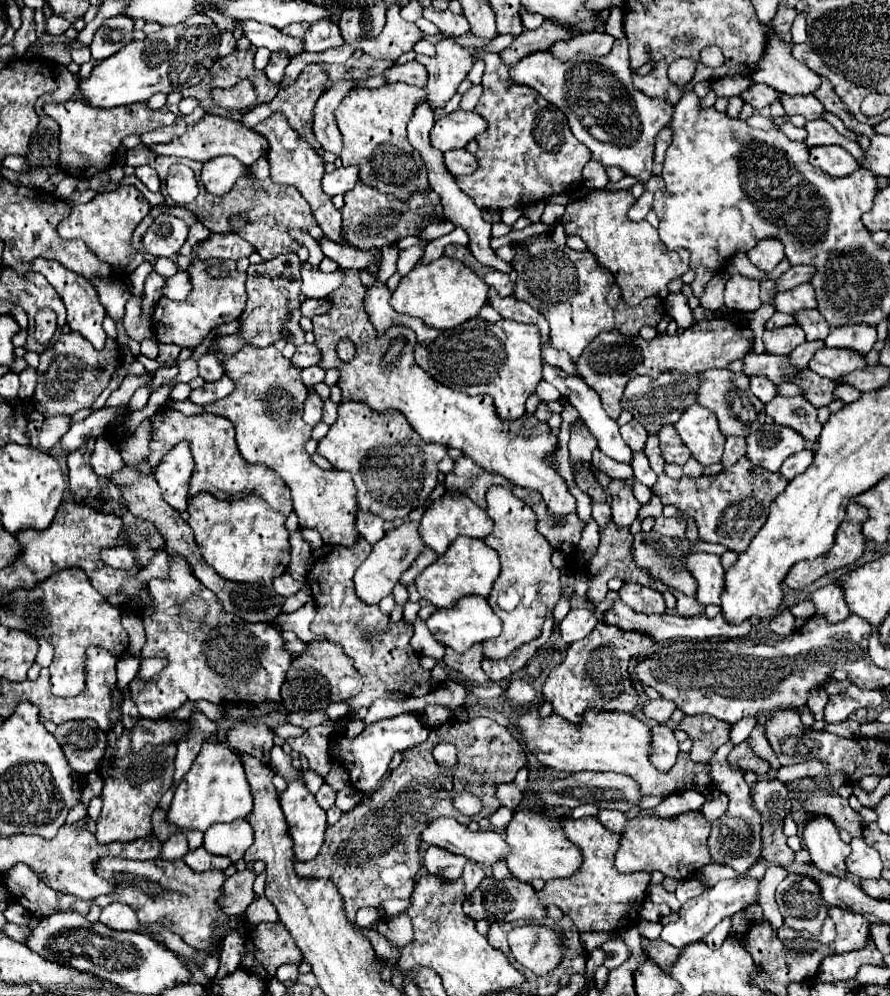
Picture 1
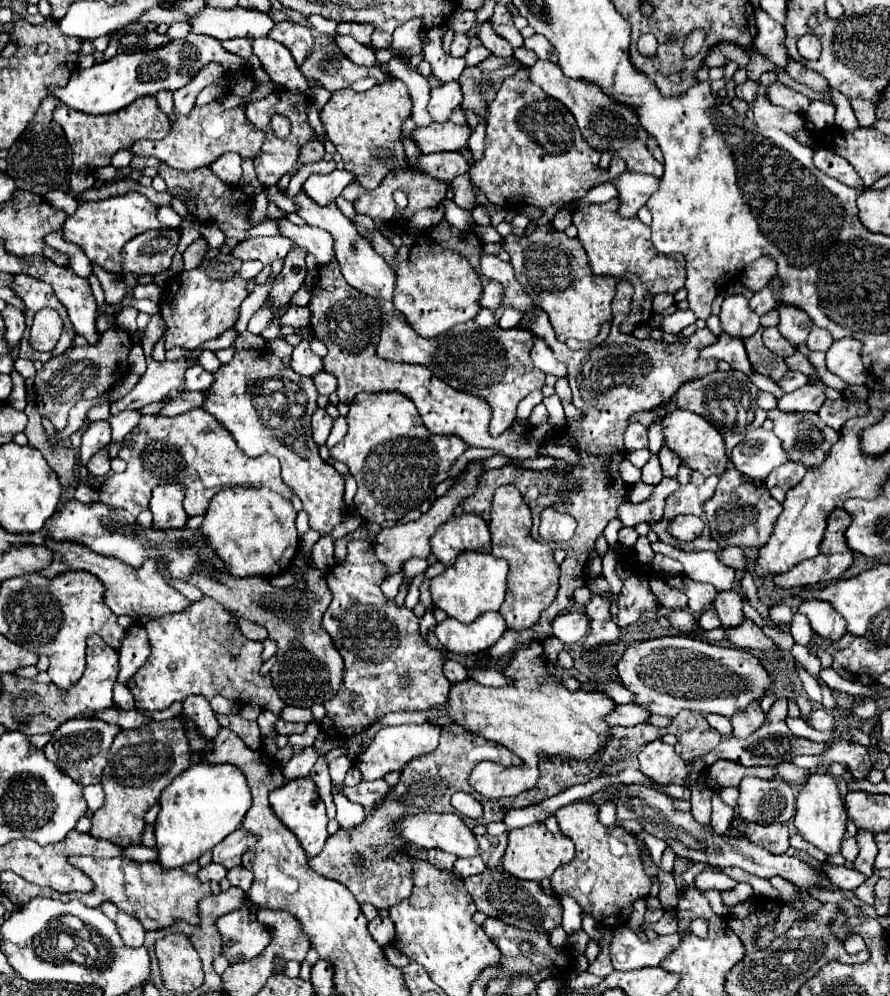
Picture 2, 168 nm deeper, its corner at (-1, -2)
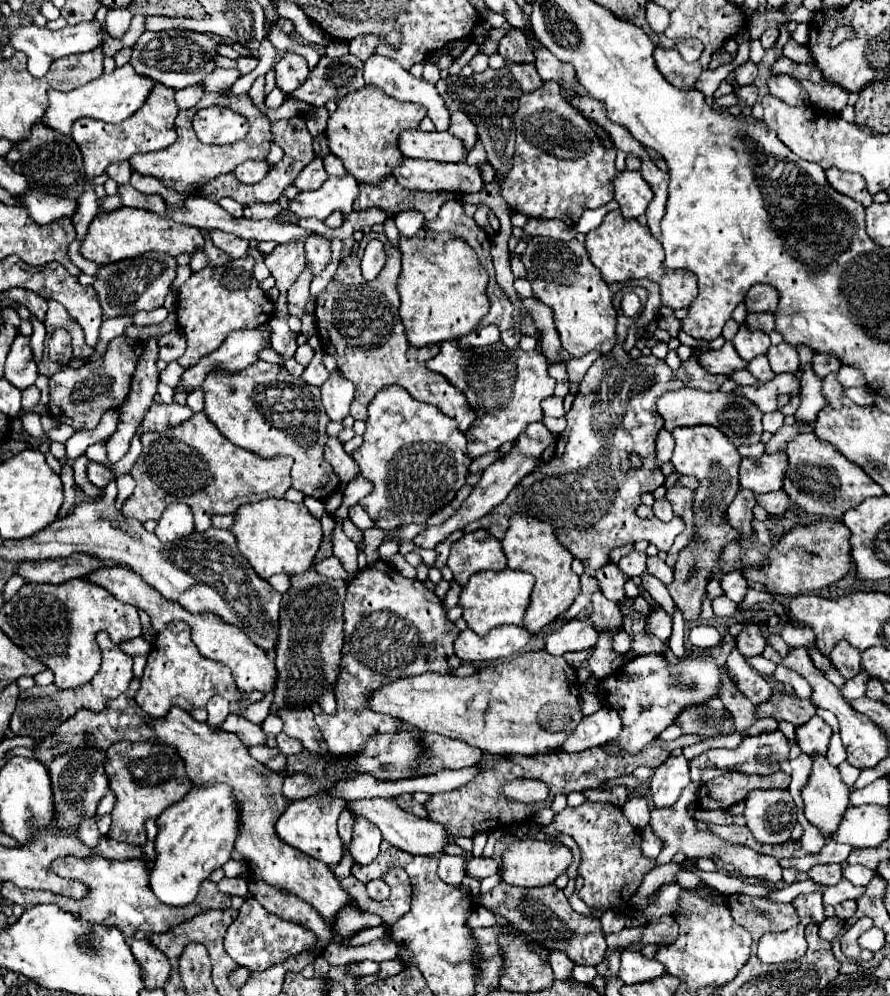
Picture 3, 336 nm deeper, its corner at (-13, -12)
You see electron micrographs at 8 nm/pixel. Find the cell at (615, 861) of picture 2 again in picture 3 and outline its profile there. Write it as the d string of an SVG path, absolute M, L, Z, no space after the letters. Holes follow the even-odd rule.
M585 801L577 807L567 807L555 819L541 827L547 835L569 835L581 849L581 865L577 873L583 877L583 887L579 889L579 897L589 907L619 907L629 905L633 893L639 889L643 875L655 867L655 861L643 857L639 843L641 835L629 821L623 817L621 807L611 803L591 803ZM627 887L627 893L625 889Z

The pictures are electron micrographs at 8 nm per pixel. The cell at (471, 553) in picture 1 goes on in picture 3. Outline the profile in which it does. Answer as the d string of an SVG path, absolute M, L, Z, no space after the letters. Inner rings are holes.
M479 571L475 573L469 583L461 591L459 605L463 607L463 619L467 621L469 629L473 629L477 635L487 635L491 629L499 625L519 625L523 627L523 615L529 605L529 595L533 589L535 579L531 573L523 571Z

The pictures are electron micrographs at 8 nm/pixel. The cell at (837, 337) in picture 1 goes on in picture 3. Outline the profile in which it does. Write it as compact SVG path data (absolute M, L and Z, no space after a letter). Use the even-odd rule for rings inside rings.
M843 365L837 373L837 381L843 387L863 387L863 373L859 373L859 369L849 369L849 365Z

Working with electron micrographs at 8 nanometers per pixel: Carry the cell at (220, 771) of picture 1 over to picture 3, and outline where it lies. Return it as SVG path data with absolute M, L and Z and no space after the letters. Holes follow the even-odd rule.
M229 785L191 789L187 797L167 807L157 817L155 863L149 877L151 891L167 905L189 905L209 875L231 859L235 837L239 833L237 809Z

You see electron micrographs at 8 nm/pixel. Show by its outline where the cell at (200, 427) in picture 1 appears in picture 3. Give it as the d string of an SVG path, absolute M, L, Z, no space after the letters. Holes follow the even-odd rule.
M195 413L191 419L163 433L149 431L141 435L141 443L143 451L131 469L137 487L123 505L123 515L141 523L149 519L159 521L165 507L177 501L191 507L195 515L195 531L203 533L209 529L211 515L227 515L247 503L267 497L283 497L291 487L289 471L293 457L275 455L265 459L237 447L225 439L211 421L207 421L205 413Z

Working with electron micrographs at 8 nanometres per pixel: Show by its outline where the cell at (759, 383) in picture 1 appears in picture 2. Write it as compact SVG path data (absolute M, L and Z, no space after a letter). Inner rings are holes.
M759 391L759 395L757 395L757 405L759 405L761 409L765 409L765 411L771 411L771 409L777 407L777 399L775 399L771 393L767 393L767 391Z

